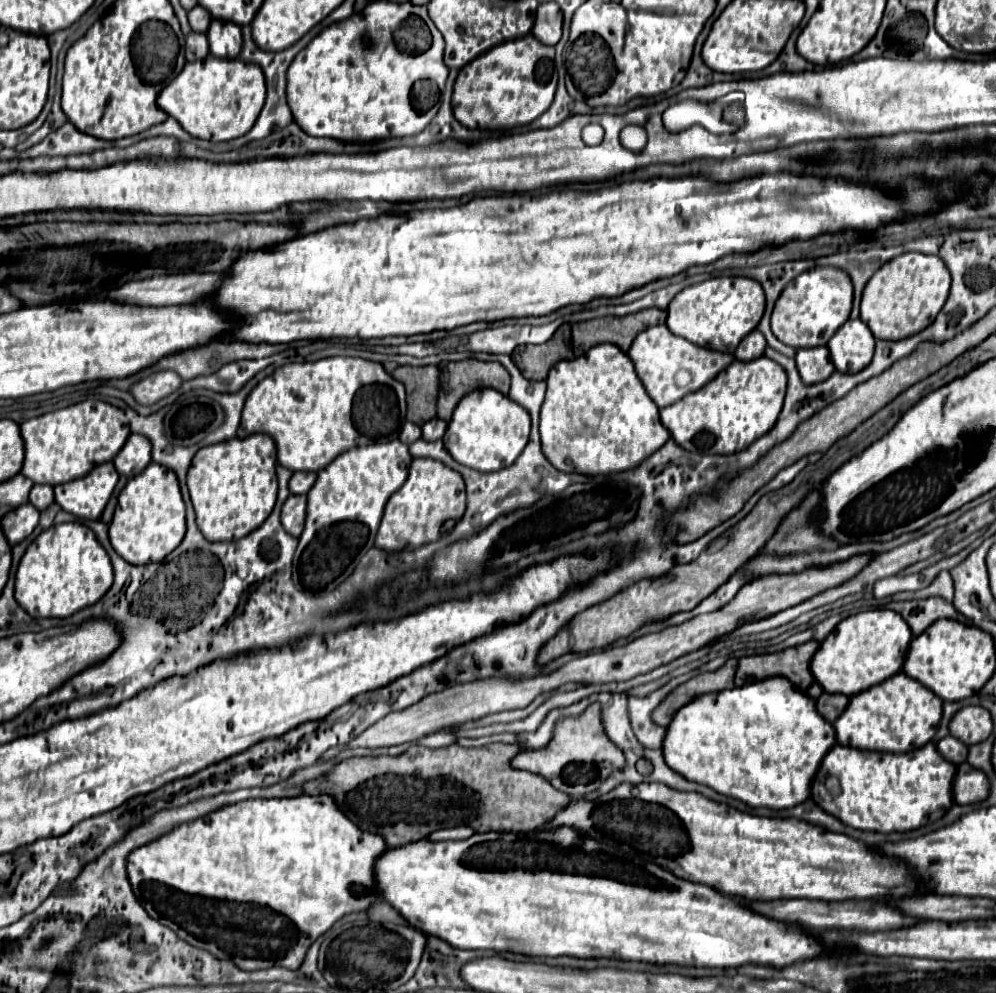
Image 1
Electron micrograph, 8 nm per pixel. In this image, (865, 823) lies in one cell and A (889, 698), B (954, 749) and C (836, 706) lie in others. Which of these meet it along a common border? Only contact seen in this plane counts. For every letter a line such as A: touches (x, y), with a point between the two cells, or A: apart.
A: touches (882, 751)
B: touches (944, 757)
C: apart

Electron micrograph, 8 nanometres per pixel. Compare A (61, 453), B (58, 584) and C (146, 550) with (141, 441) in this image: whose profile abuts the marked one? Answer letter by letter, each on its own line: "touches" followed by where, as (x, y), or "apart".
A: touches (122, 447)
B: apart
C: touches (141, 470)

